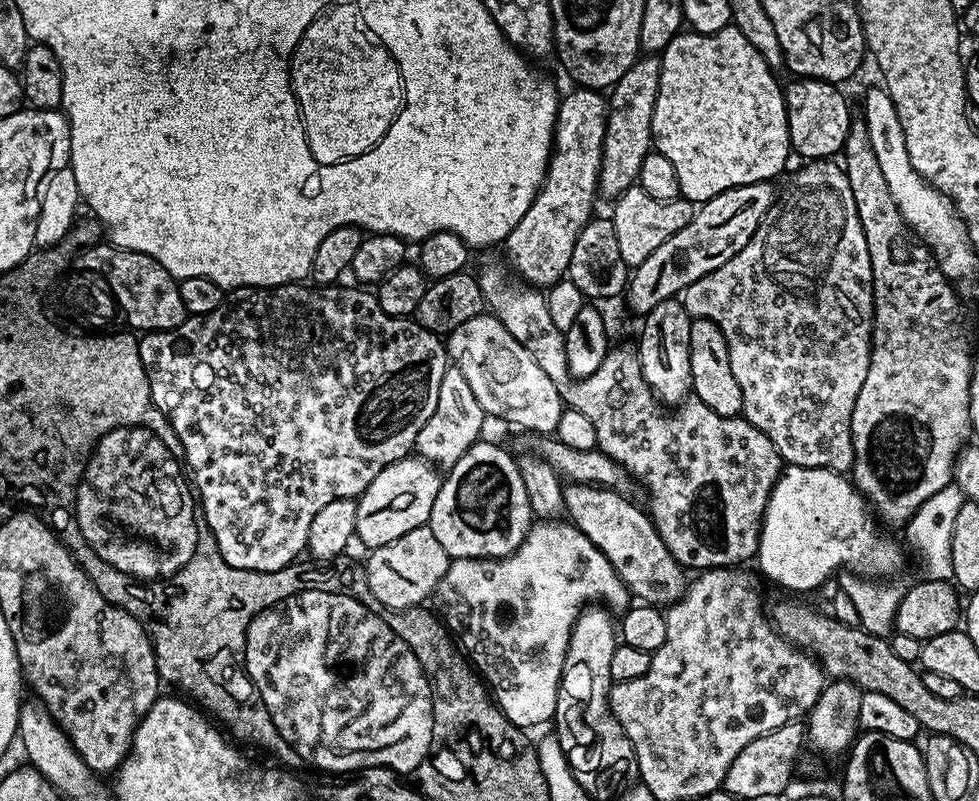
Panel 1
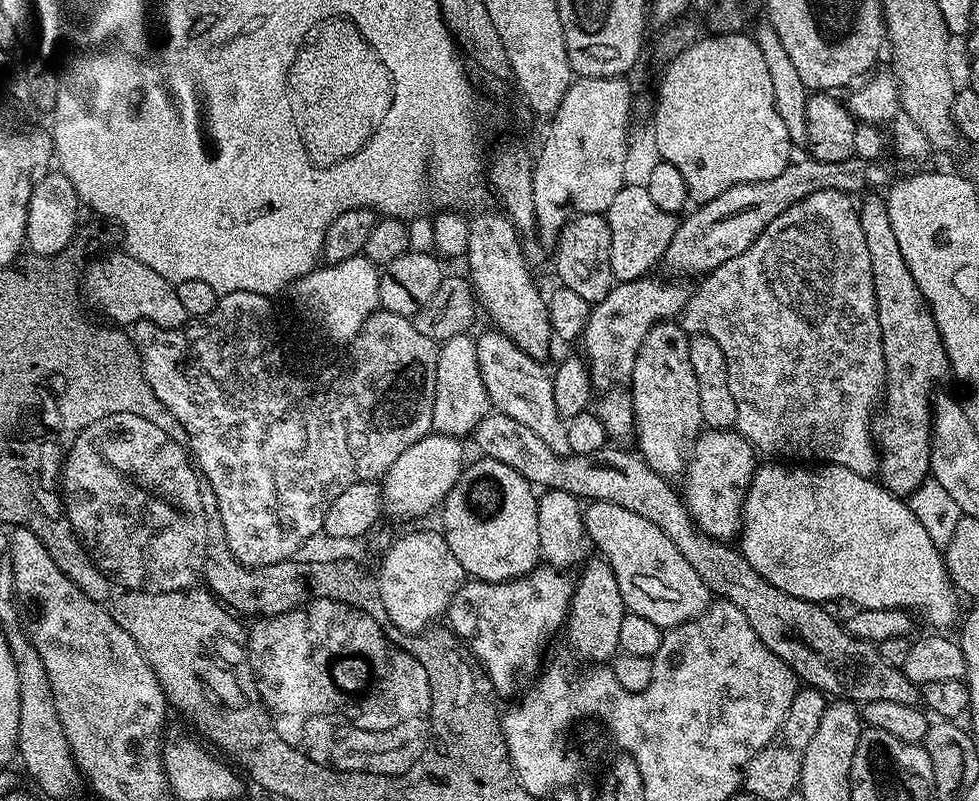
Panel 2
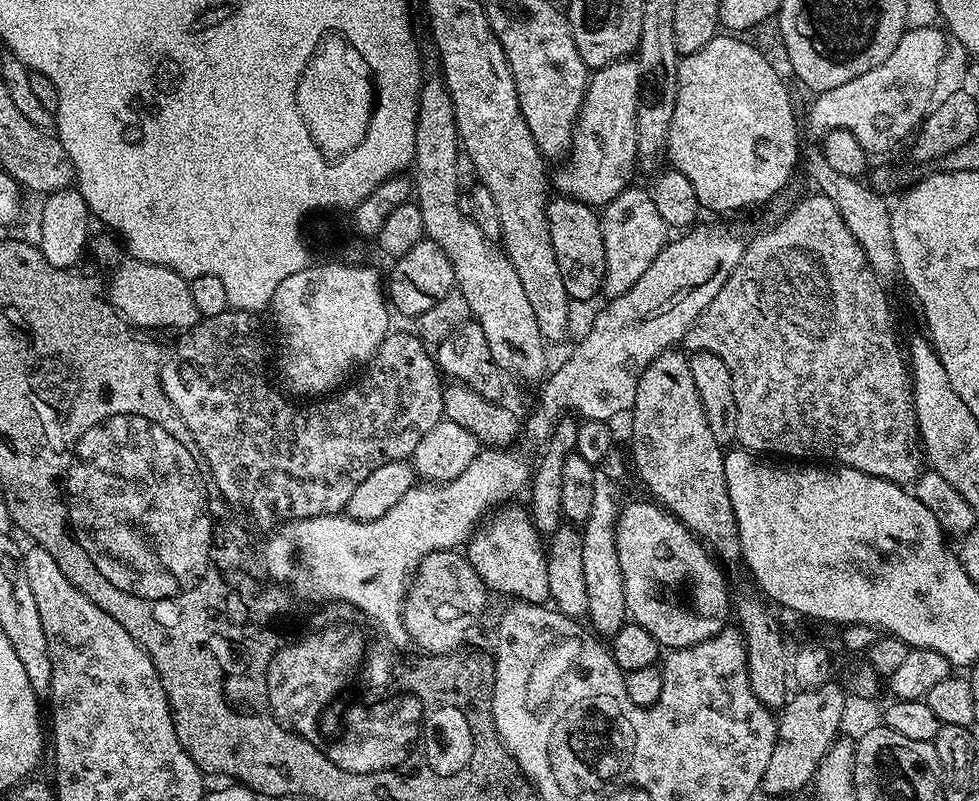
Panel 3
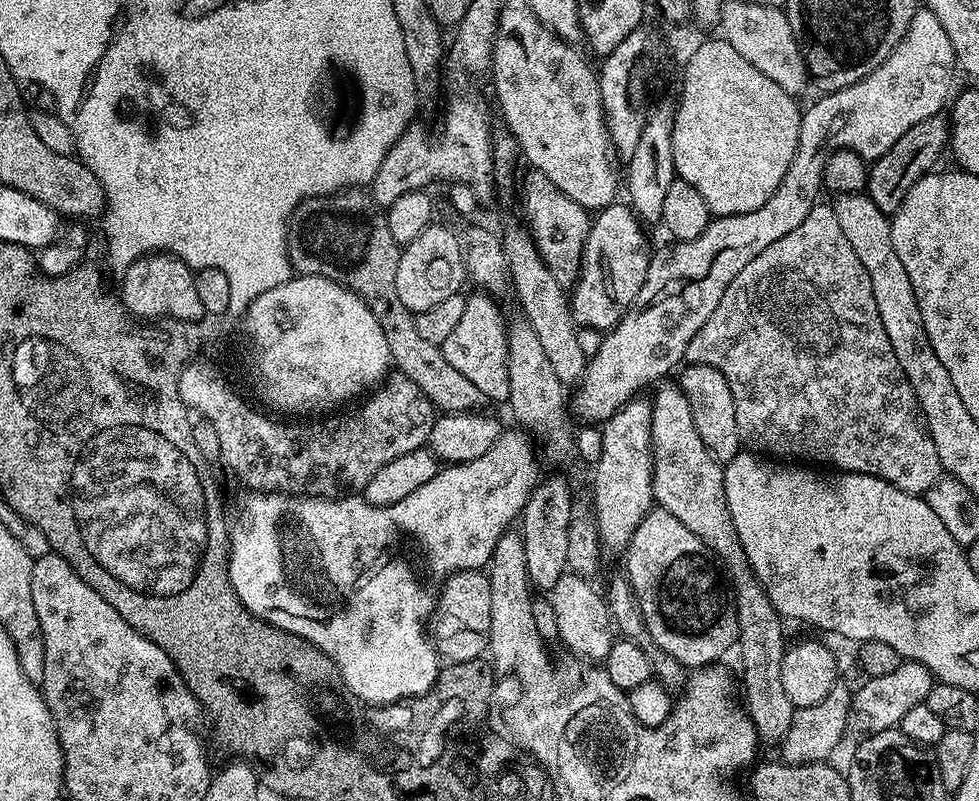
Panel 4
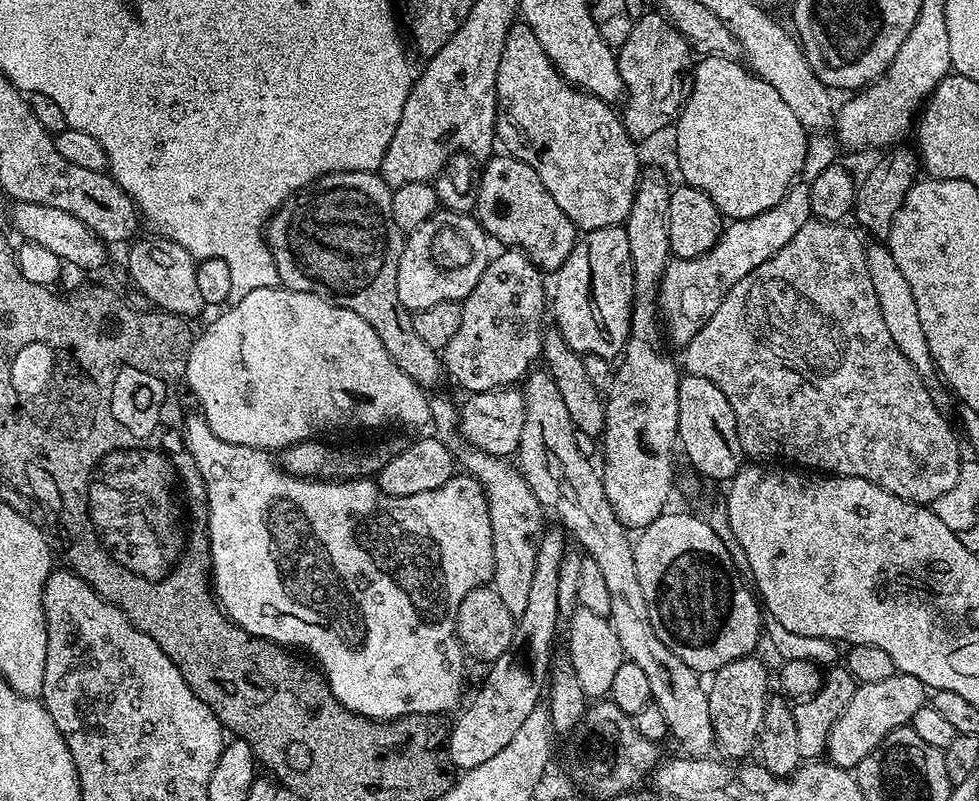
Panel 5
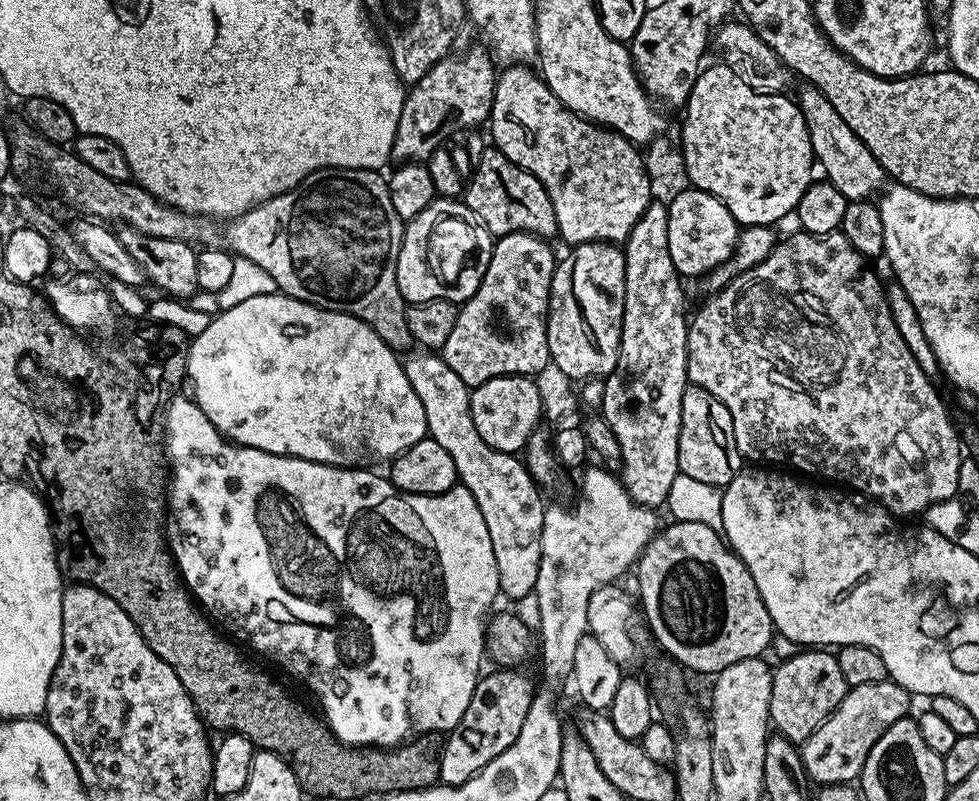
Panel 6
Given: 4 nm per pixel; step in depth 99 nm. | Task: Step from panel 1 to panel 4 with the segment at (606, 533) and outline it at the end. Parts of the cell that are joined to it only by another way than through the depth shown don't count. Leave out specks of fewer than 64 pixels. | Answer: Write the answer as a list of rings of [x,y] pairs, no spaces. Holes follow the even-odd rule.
[[[653,507],[646,514],[646,518],[642,518],[642,522],[638,522],[638,528],[634,530],[634,538],[630,538],[626,549],[626,555],[623,557],[624,568],[630,586],[636,595],[636,601],[640,607],[640,613],[644,619],[644,625],[648,631],[648,639],[655,647],[662,649],[665,654],[675,658],[678,663],[685,669],[695,670],[697,668],[705,668],[715,665],[728,651],[737,647],[740,635],[738,634],[738,618],[736,617],[736,599],[732,593],[732,585],[728,583],[727,576],[720,566],[720,561],[716,559],[716,555],[708,549],[702,542],[702,538],[698,538],[698,534],[690,534],[690,530],[686,530],[686,526],[682,526],[682,522],[678,522],[678,518],[674,518],[674,514],[670,514],[666,510]]]

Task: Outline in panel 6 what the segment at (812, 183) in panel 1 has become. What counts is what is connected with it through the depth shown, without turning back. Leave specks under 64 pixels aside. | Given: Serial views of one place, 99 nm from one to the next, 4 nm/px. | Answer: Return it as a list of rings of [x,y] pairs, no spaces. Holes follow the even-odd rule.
[[[796,230],[793,236],[785,240],[783,237],[763,262],[735,276],[720,292],[709,295],[709,300],[697,310],[696,317],[691,317],[688,326],[688,382],[702,386],[702,390],[710,390],[710,394],[714,394],[714,398],[718,398],[718,402],[730,410],[730,418],[734,422],[734,442],[738,442],[738,450],[745,461],[752,460],[748,462],[760,466],[783,466],[793,473],[820,482],[831,482],[845,489],[853,488],[861,492],[856,494],[882,505],[896,518],[916,516],[919,512],[921,515],[927,513],[930,506],[956,495],[962,459],[961,433],[957,425],[952,425],[948,408],[935,388],[937,385],[922,374],[918,358],[914,358],[906,342],[902,342],[902,334],[898,334],[898,326],[894,326],[894,318],[888,309],[885,285],[880,285],[875,270],[868,268],[868,264],[866,257],[850,246],[840,230],[825,236],[811,236],[809,232]]]

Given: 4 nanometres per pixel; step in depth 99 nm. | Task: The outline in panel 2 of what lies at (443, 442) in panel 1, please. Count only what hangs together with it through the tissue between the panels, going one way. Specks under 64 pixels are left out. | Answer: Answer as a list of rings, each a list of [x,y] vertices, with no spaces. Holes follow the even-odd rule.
[[[465,334],[450,338],[439,345],[434,388],[433,433],[457,438],[471,437],[482,418],[489,415],[490,403],[486,386],[483,385],[482,372],[479,370],[476,343],[471,335]]]

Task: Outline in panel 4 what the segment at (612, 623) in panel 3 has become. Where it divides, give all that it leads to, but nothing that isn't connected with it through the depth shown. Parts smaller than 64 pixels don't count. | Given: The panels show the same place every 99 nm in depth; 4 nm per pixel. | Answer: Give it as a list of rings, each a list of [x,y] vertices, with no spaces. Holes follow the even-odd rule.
[[[633,398],[608,420],[603,421],[600,433],[602,434],[602,458],[594,465],[596,472],[592,476],[592,504],[596,507],[594,519],[596,529],[600,535],[600,547],[605,553],[620,552],[627,549],[630,538],[634,538],[634,530],[638,522],[646,518],[646,514],[654,507],[652,499],[652,439],[650,438],[650,414],[652,413],[651,399]]]

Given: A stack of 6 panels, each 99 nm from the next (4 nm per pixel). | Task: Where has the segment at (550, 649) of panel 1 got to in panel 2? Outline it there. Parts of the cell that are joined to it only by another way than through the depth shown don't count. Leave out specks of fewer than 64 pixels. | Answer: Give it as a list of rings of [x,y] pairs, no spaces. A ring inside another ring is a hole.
[[[537,566],[527,576],[506,584],[469,579],[448,604],[447,627],[471,648],[473,657],[480,661],[490,678],[493,692],[508,696],[523,676],[532,678],[541,671],[540,659],[548,639],[565,627],[573,587],[573,577],[551,566]]]

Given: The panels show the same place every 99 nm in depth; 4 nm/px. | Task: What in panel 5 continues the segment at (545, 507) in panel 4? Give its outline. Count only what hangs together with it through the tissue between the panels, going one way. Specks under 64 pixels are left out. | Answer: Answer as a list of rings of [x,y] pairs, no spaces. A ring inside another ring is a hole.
[[[552,528],[547,529],[543,536],[541,536],[539,548],[538,548],[538,556],[535,558],[535,570],[533,573],[533,584],[530,585],[529,589],[529,597],[527,599],[526,608],[523,610],[523,614],[520,617],[517,617],[515,636],[512,639],[512,646],[509,649],[509,652],[506,655],[501,656],[494,660],[491,663],[491,668],[482,684],[479,688],[478,692],[475,694],[472,702],[469,704],[468,708],[461,714],[460,718],[457,720],[451,734],[449,740],[446,740],[446,748],[448,744],[448,756],[451,762],[458,768],[459,771],[465,772],[470,769],[473,769],[474,766],[480,766],[487,759],[492,758],[495,754],[498,754],[499,750],[502,750],[503,746],[506,746],[507,742],[510,742],[510,739],[514,738],[514,735],[517,734],[518,729],[524,722],[526,722],[527,715],[530,714],[532,710],[534,710],[534,706],[541,701],[543,692],[545,691],[547,680],[551,675],[551,663],[552,663],[552,654],[554,651],[554,638],[556,636],[556,628],[558,626],[558,618],[560,618],[560,607],[558,606],[558,578],[561,574],[561,564],[564,561],[565,557],[568,555],[568,549],[566,549],[566,536],[565,533],[561,530],[552,530]]]

